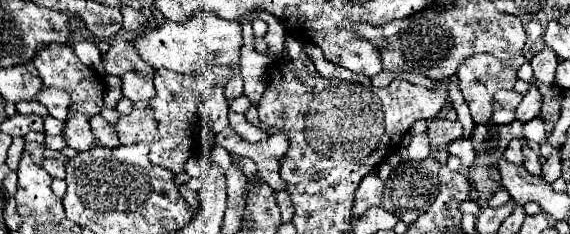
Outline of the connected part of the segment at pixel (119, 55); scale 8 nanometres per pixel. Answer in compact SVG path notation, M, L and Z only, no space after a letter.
M118 37L110 43L110 49L102 55L102 63L104 63L104 71L108 75L116 75L116 77L126 73L128 69L136 69L144 75L154 73L154 69L142 61L142 57L136 53L136 49L132 49L132 43L122 37Z

